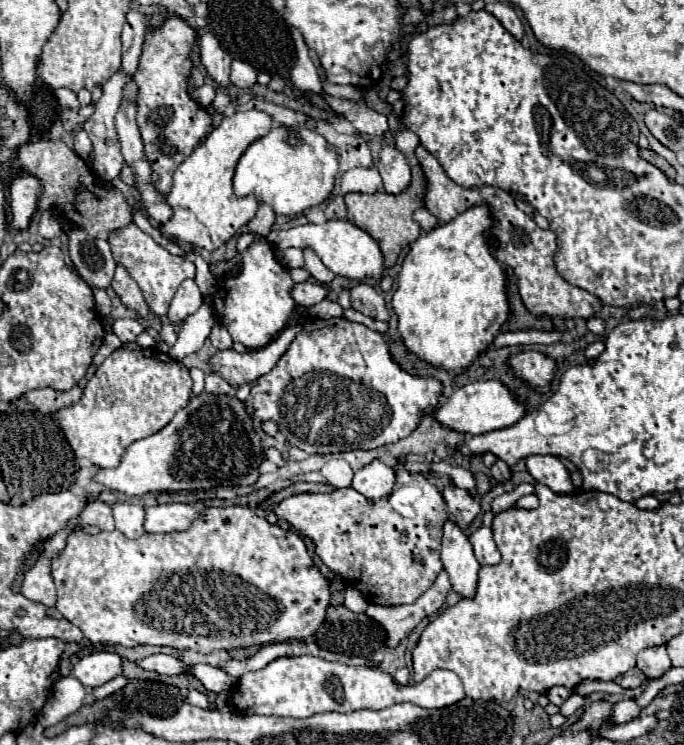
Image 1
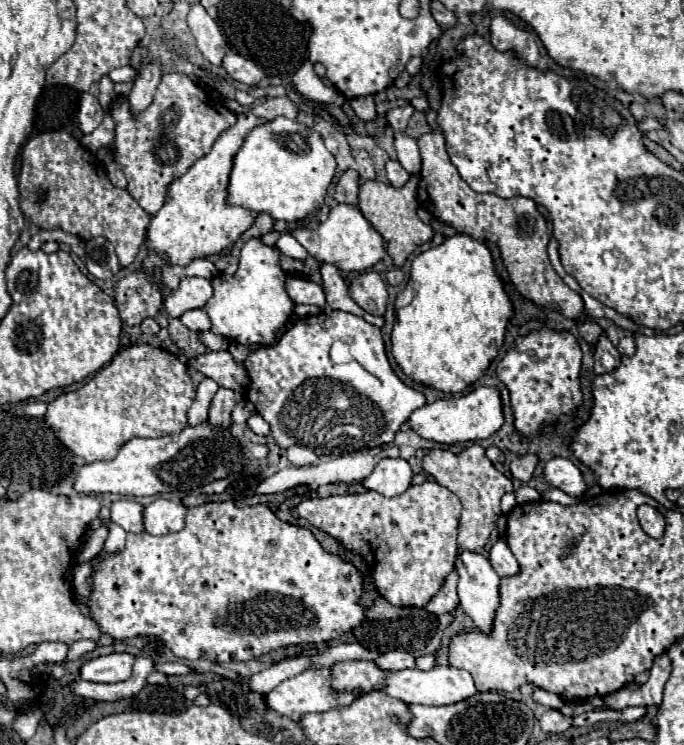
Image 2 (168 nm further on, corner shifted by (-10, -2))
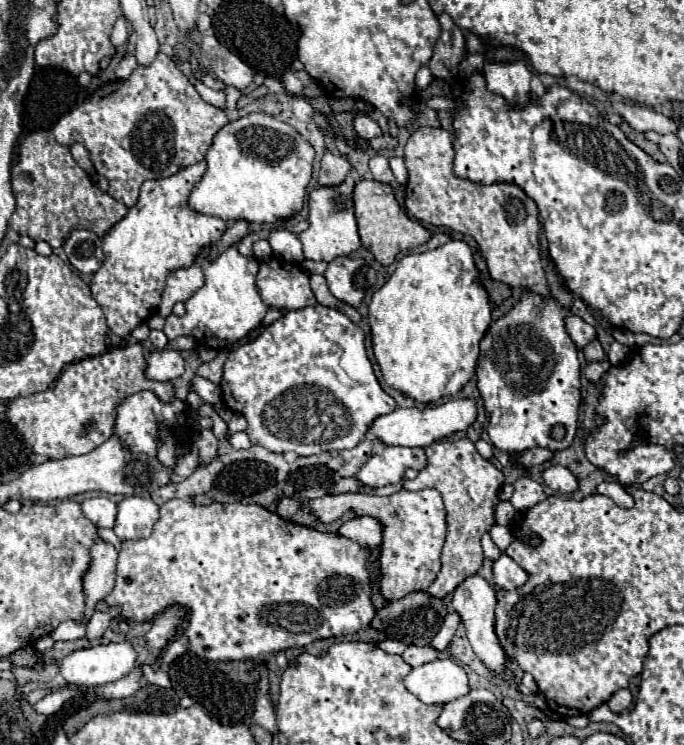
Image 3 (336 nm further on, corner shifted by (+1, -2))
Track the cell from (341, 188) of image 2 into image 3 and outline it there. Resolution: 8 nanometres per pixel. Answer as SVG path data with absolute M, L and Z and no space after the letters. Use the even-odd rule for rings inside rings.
M325 152L323 158L321 158L317 182L321 186L337 186L337 184L341 184L341 180L345 180L345 176L349 172L351 172L351 164L343 156Z

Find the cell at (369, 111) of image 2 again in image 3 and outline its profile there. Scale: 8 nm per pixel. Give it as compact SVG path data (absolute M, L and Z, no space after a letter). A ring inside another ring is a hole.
M357 116L357 118L355 118L355 130L357 130L357 134L359 134L361 138L367 138L367 140L381 136L379 124L377 124L375 120L371 120L369 116Z

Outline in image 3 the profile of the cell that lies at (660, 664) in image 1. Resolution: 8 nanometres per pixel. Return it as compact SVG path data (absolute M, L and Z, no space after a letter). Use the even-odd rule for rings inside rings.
M619 690L619 692L615 692L611 696L611 700L607 702L607 706L611 708L611 712L619 714L619 712L623 712L623 710L627 710L631 706L631 700L633 700L633 696L631 696L629 690Z

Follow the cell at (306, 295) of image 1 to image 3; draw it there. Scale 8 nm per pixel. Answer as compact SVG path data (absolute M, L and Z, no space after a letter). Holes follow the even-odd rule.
M279 256L259 264L255 286L269 308L301 310L317 304L309 286L309 274Z

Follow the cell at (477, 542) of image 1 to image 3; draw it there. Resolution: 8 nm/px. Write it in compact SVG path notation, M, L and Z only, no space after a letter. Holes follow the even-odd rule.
M503 554L499 560L493 562L493 574L495 574L495 584L501 590L517 590L527 582L527 572L515 564L507 554Z

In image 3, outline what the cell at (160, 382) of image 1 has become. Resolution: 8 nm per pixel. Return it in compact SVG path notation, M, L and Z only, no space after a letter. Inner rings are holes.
M141 344L117 348L93 358L85 358L69 364L57 384L45 392L15 398L7 404L5 416L21 434L25 444L39 456L65 458L91 452L113 434L113 408L125 396L139 392L141 388L153 388L161 400L175 396L169 382L153 382L145 378L145 358L149 352Z

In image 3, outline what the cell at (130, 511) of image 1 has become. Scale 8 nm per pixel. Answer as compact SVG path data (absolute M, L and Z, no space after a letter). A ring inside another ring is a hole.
M105 496L87 498L81 502L81 512L99 528L113 528L113 520L117 516L117 504Z

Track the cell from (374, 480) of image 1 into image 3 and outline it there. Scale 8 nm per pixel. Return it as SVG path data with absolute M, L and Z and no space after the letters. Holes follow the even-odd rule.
M385 446L383 452L373 454L357 472L357 478L371 488L381 488L401 482L407 468L423 470L427 456L423 448Z

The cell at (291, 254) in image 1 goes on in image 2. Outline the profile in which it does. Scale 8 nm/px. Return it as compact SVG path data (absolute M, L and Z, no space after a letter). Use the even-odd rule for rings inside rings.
M282 234L276 246L278 246L278 250L280 250L284 256L290 256L290 258L294 258L294 260L304 262L304 260L308 258L308 252L306 252L306 250L300 246L300 242L296 242L290 234Z

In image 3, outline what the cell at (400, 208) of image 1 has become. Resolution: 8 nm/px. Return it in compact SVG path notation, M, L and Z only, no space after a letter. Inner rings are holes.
M359 180L359 184L355 186L355 192L353 192L353 202L355 202L355 216L357 216L361 244L383 266L393 264L395 256L401 250L425 244L431 238L431 234L419 222L411 220L399 208L399 204L393 196L393 188L389 184L383 184L383 182L377 182L377 180Z

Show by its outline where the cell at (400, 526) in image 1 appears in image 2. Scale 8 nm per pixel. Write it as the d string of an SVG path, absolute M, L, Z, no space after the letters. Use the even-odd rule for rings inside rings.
M434 480L410 486L398 498L388 499L369 490L362 494L310 498L300 502L294 512L336 538L346 550L360 554L372 572L380 596L394 606L422 608L454 570L462 504L456 494Z

